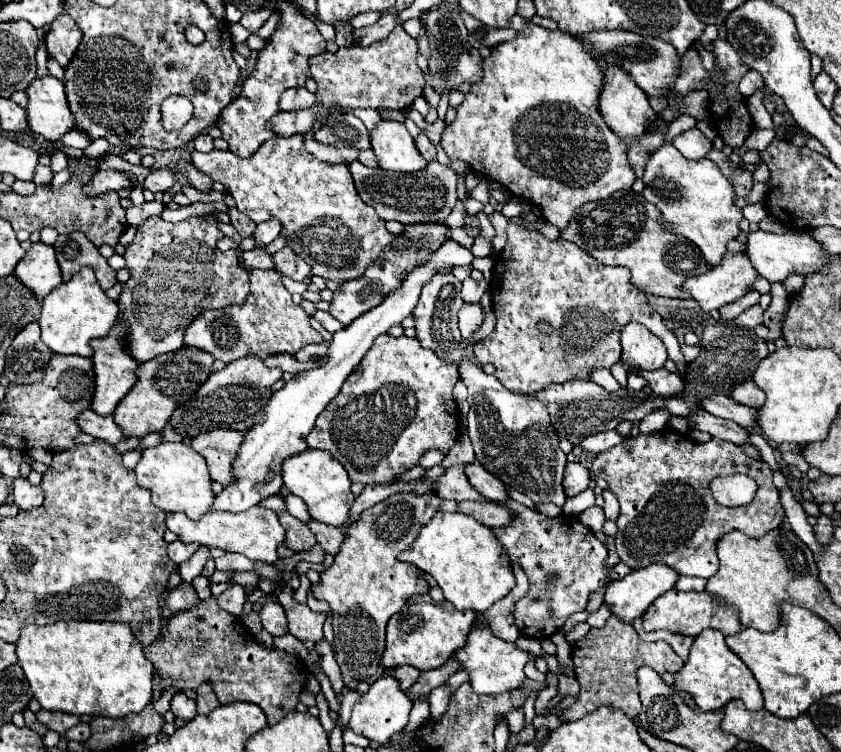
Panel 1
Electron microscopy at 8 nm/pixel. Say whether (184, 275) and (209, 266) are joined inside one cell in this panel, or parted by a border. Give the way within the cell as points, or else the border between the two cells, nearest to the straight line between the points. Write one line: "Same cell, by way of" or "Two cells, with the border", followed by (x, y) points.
Same cell, by way of (206, 270)

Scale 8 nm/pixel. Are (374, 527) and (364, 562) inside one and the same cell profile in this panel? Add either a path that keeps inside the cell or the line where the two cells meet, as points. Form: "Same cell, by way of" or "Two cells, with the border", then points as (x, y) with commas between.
Same cell, by way of (367, 546)

